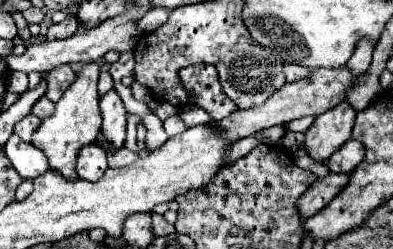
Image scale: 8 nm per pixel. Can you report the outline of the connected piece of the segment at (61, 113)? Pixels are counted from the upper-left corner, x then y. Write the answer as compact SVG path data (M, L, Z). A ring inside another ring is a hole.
M86 63L80 73L76 73L74 83L66 89L66 93L60 97L60 101L54 107L54 113L46 119L42 119L40 127L32 135L32 143L44 151L48 157L48 163L52 169L60 171L66 179L76 179L76 153L80 147L94 143L96 135L100 133L102 125L102 113L98 107L98 91L96 91L96 81L100 75L100 65L98 63Z

